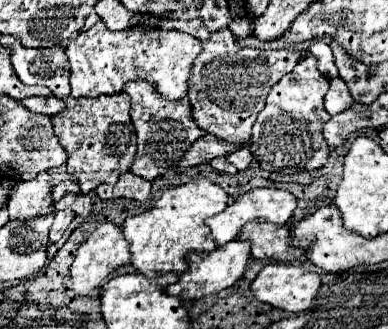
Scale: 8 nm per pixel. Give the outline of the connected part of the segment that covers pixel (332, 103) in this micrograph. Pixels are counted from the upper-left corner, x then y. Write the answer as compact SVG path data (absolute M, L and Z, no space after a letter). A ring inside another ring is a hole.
M331 78L329 80L329 92L325 94L325 110L335 116L343 110L349 110L353 106L353 98L349 94L349 88L343 78Z

